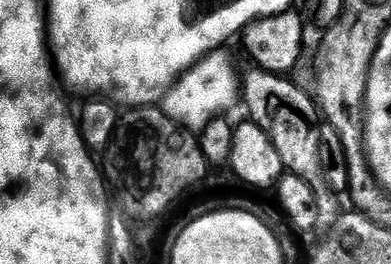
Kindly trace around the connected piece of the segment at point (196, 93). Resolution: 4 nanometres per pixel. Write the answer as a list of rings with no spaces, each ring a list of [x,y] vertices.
[[[223,49],[213,50],[211,54],[200,59],[192,69],[177,78],[168,93],[162,99],[162,109],[170,120],[174,120],[186,130],[199,132],[210,124],[210,120],[221,117],[238,102],[238,95],[242,90],[242,82],[238,77],[238,70],[232,67],[230,59],[224,55]]]

